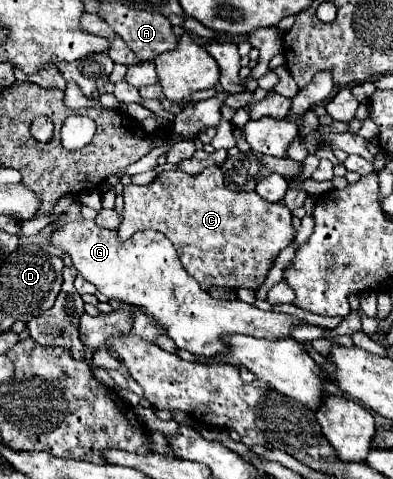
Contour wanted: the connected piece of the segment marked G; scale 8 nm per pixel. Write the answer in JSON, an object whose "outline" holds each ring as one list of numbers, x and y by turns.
{"outline":[[68,221,66,225,58,227,52,235,52,245,58,247,60,251,68,253,72,257,74,267,78,273,96,285,96,289,106,295,108,299,118,299,120,303,140,307,146,315,150,315,160,327,168,333,168,337,176,343,178,349,186,349,194,353,196,357,214,357,214,353,222,353,222,337,232,335,232,333,242,333,242,335,252,335,252,337,264,337,264,339,278,339,278,337,288,337,290,329,298,323,302,323,296,317,284,315,284,313,274,313,274,311,260,311,254,305,242,303,240,299,236,301,220,301,212,299,206,291,200,289,200,285,184,271,182,263,178,261,178,255,170,241,158,233,158,231,138,231,134,237,128,241,122,241,116,231,112,229,102,229,94,221]]}

